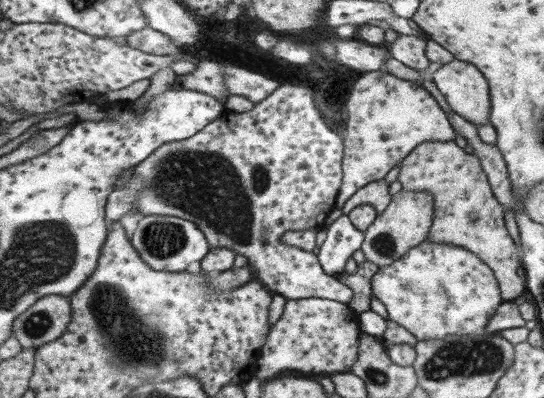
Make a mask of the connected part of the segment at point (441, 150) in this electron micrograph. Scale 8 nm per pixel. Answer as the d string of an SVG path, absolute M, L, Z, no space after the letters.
M427 141L413 150L403 162L399 177L396 180L401 185L400 191L426 191L435 194L435 215L434 225L430 231L431 240L435 243L459 244L468 250L474 251L485 263L488 263L496 273L500 286L502 287L502 296L505 301L517 299L525 293L525 279L519 277L519 249L513 237L509 235L505 227L505 217L503 205L495 195L494 187L490 182L482 161L475 153L469 154L465 149L459 147L457 142L452 141Z

